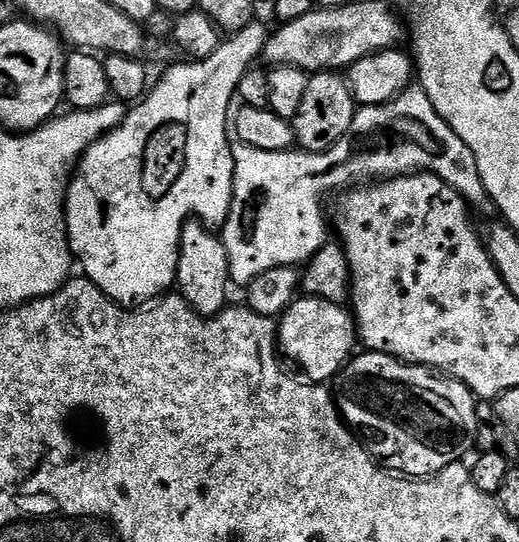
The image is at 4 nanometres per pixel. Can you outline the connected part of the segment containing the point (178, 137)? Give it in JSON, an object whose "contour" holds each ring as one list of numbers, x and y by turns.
{"contour":[[252,20,245,28,224,37,213,56,200,62,179,60,168,65,159,83,156,86,154,83,134,107,136,110,132,114,130,111,115,129,98,138,79,159,67,183,67,239,78,269,80,266,87,279,111,301,124,308,135,308,166,295,177,282,179,241,184,224,192,216,208,228,222,228,227,223,235,171,231,155,233,142,229,137,231,98,233,102,241,76,245,76,266,51,268,33,268,27]]}

